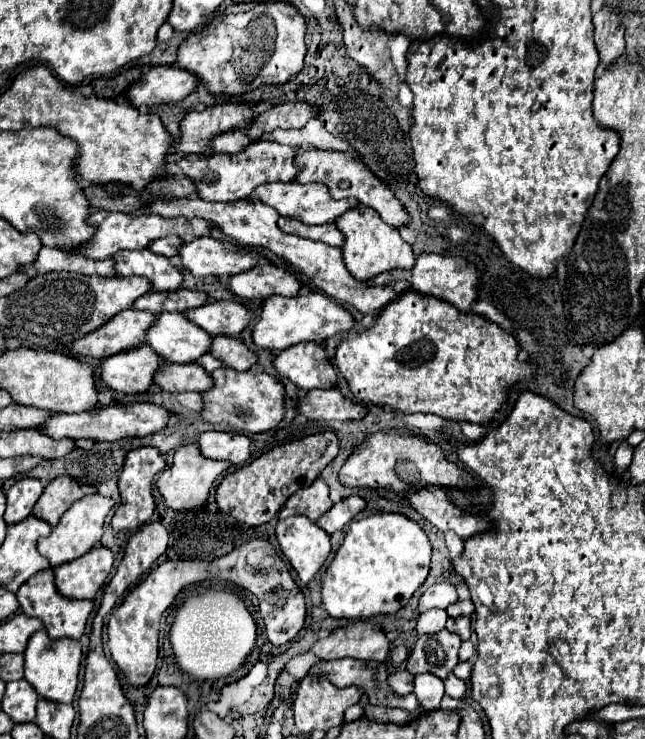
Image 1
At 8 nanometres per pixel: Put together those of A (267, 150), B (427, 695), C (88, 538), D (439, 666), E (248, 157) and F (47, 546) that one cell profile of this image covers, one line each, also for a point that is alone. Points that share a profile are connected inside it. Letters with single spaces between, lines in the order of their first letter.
A E
B
C F
D

